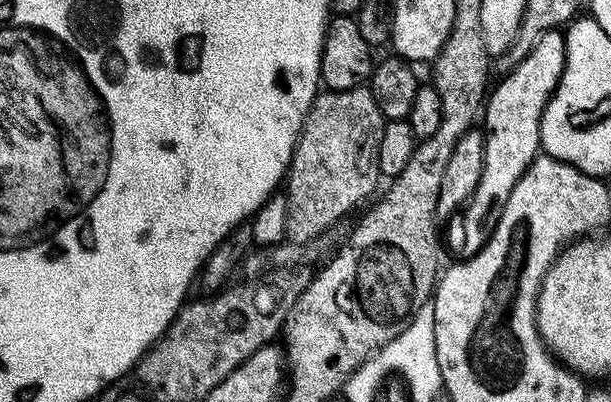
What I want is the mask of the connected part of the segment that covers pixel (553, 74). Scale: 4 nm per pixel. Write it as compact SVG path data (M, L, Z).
M562 31L541 34L537 46L529 50L529 54L513 71L500 79L503 81L496 88L494 85L490 89L485 100L487 145L481 182L477 182L477 190L473 190L465 207L446 221L441 232L442 247L446 251L448 248L455 258L468 260L486 246L505 210L505 202L509 202L509 194L513 194L513 186L517 186L519 179L526 174L528 166L540 155L541 118L565 70L566 45Z

